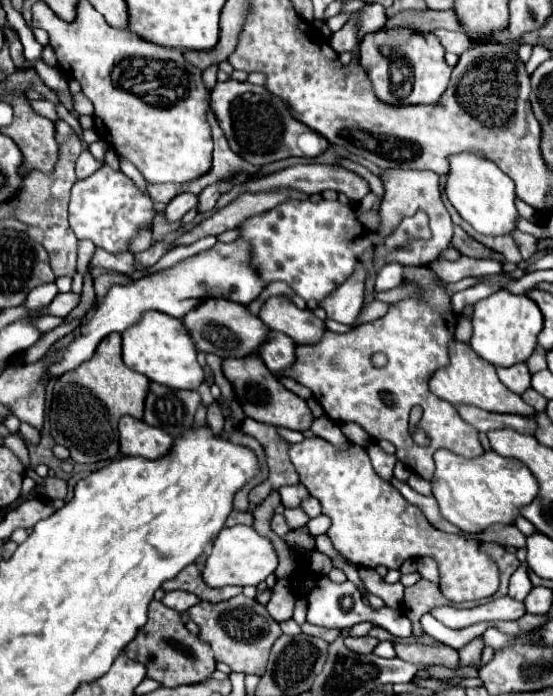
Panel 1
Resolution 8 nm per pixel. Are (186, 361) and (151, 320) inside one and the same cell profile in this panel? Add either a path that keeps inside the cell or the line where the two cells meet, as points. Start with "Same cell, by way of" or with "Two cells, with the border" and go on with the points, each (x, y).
Same cell, by way of (172, 342)

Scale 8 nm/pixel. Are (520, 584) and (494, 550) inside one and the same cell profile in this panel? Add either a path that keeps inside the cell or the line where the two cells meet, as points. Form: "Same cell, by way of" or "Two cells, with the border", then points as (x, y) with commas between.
Two cells, with the border (507, 596), (509, 591), (510, 577), (514, 574), (514, 571), (516, 571), (516, 569), (518, 569), (518, 567), (521, 564)

